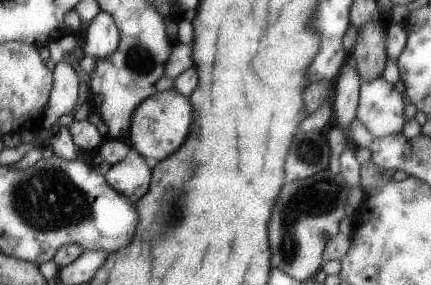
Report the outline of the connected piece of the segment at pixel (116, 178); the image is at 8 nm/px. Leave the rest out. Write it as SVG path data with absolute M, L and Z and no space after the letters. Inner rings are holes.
M131 154L117 163L111 164L103 177L117 193L124 194L135 203L148 191L149 167L147 159L141 155Z

